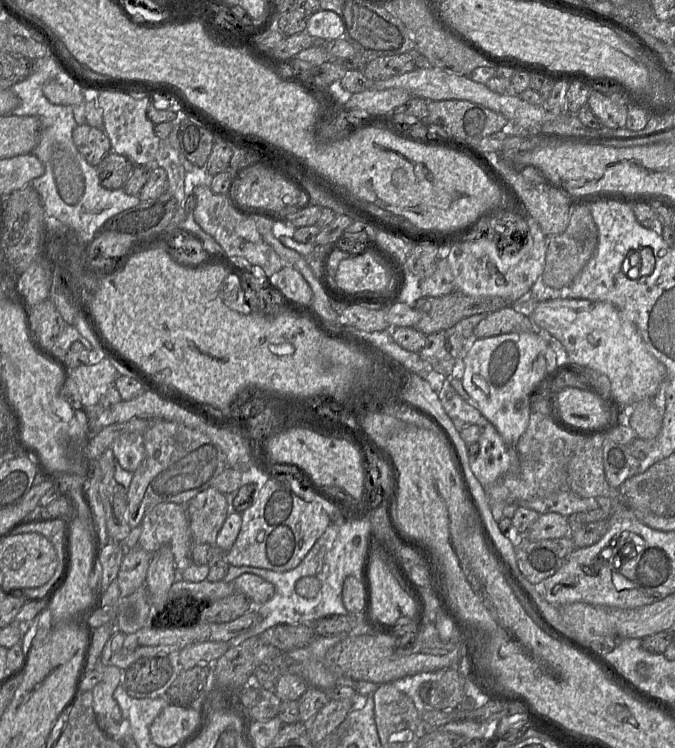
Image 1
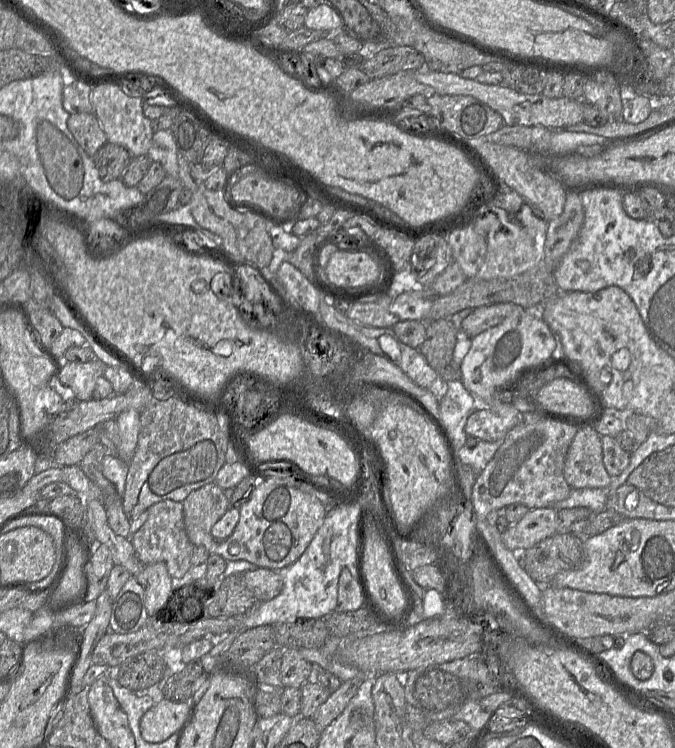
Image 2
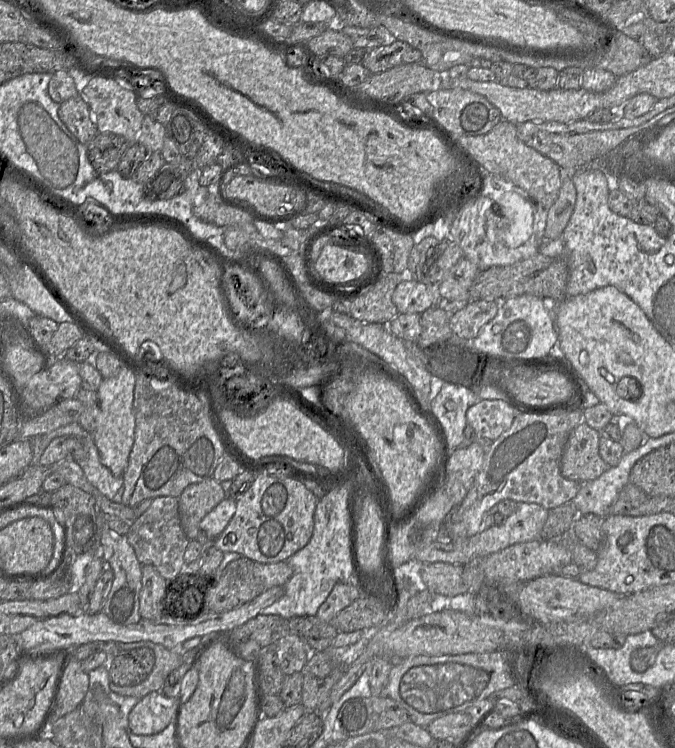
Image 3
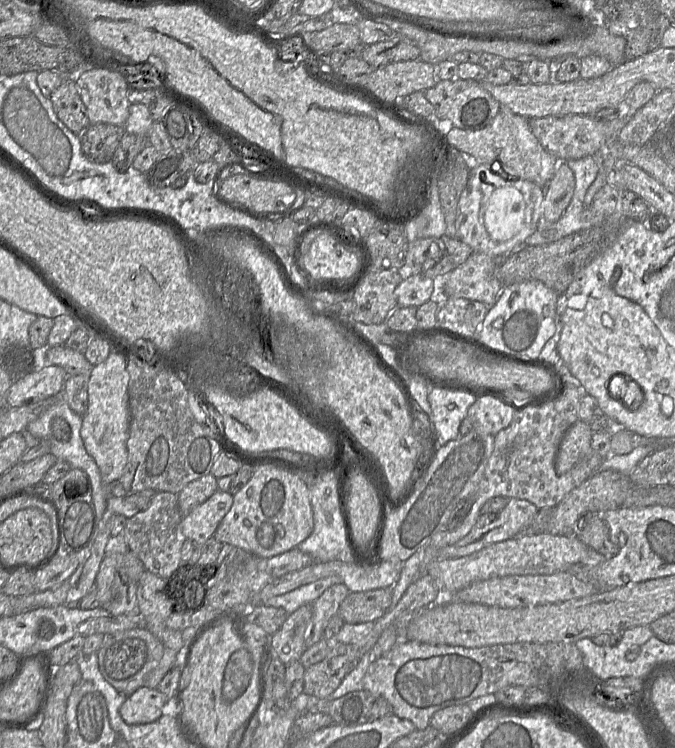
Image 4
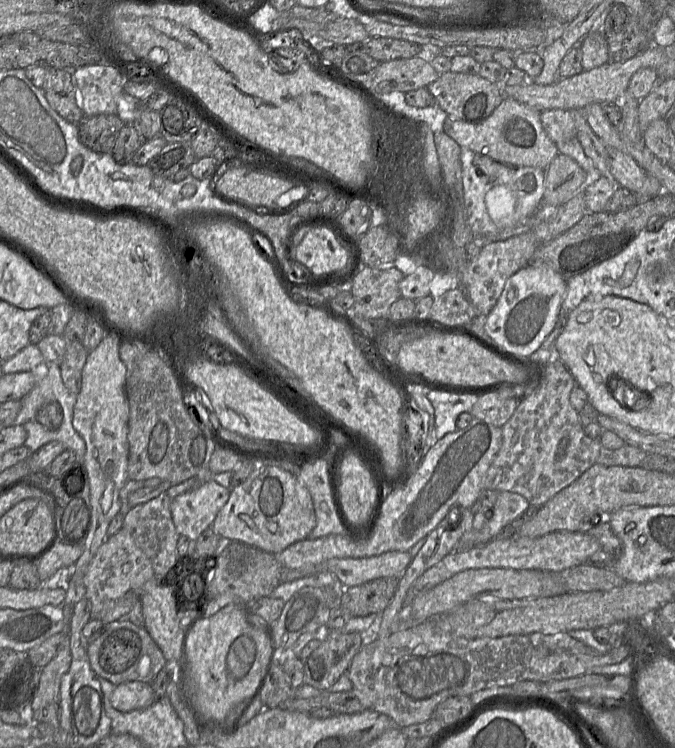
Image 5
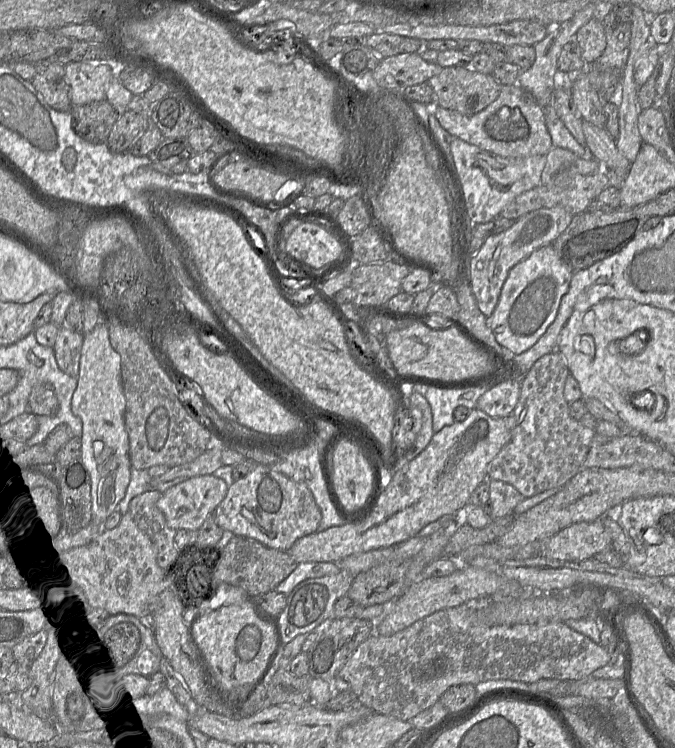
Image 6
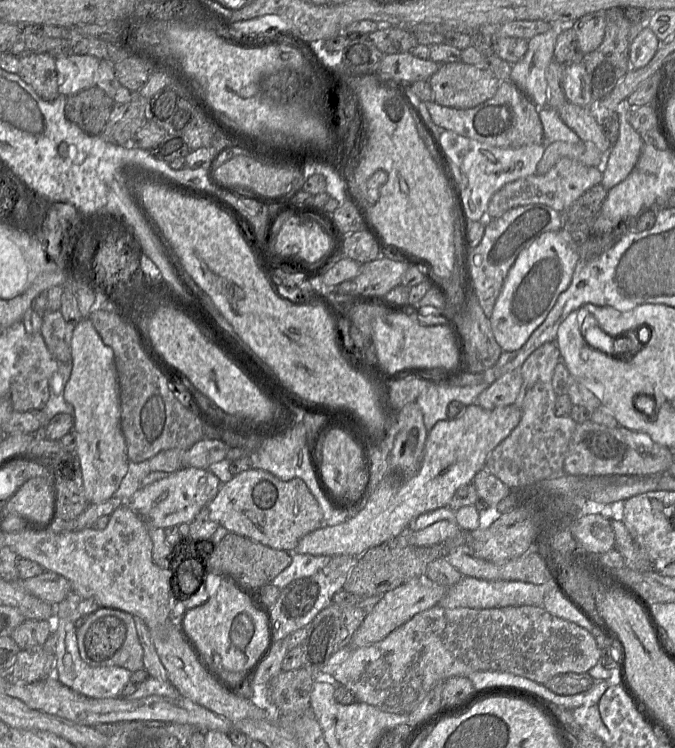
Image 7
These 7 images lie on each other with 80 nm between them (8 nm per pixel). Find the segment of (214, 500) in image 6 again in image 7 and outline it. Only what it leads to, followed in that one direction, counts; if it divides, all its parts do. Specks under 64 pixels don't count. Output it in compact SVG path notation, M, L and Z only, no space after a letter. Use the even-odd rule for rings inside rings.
M182 467L138 489L128 505L134 512L159 528L189 524L217 496L221 481L208 469Z

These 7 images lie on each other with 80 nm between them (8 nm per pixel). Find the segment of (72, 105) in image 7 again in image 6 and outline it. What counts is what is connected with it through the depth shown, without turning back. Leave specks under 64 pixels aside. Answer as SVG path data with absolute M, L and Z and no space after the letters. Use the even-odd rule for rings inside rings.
M107 99L72 106L73 129L78 136L93 144L106 143L111 129L122 111L116 110Z

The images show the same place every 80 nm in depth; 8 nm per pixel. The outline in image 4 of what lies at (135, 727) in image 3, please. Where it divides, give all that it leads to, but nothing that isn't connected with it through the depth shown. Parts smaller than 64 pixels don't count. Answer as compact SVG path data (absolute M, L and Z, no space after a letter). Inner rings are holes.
M140 687L127 696L120 708L120 714L129 725L148 724L163 714L172 713L168 697L154 688Z

